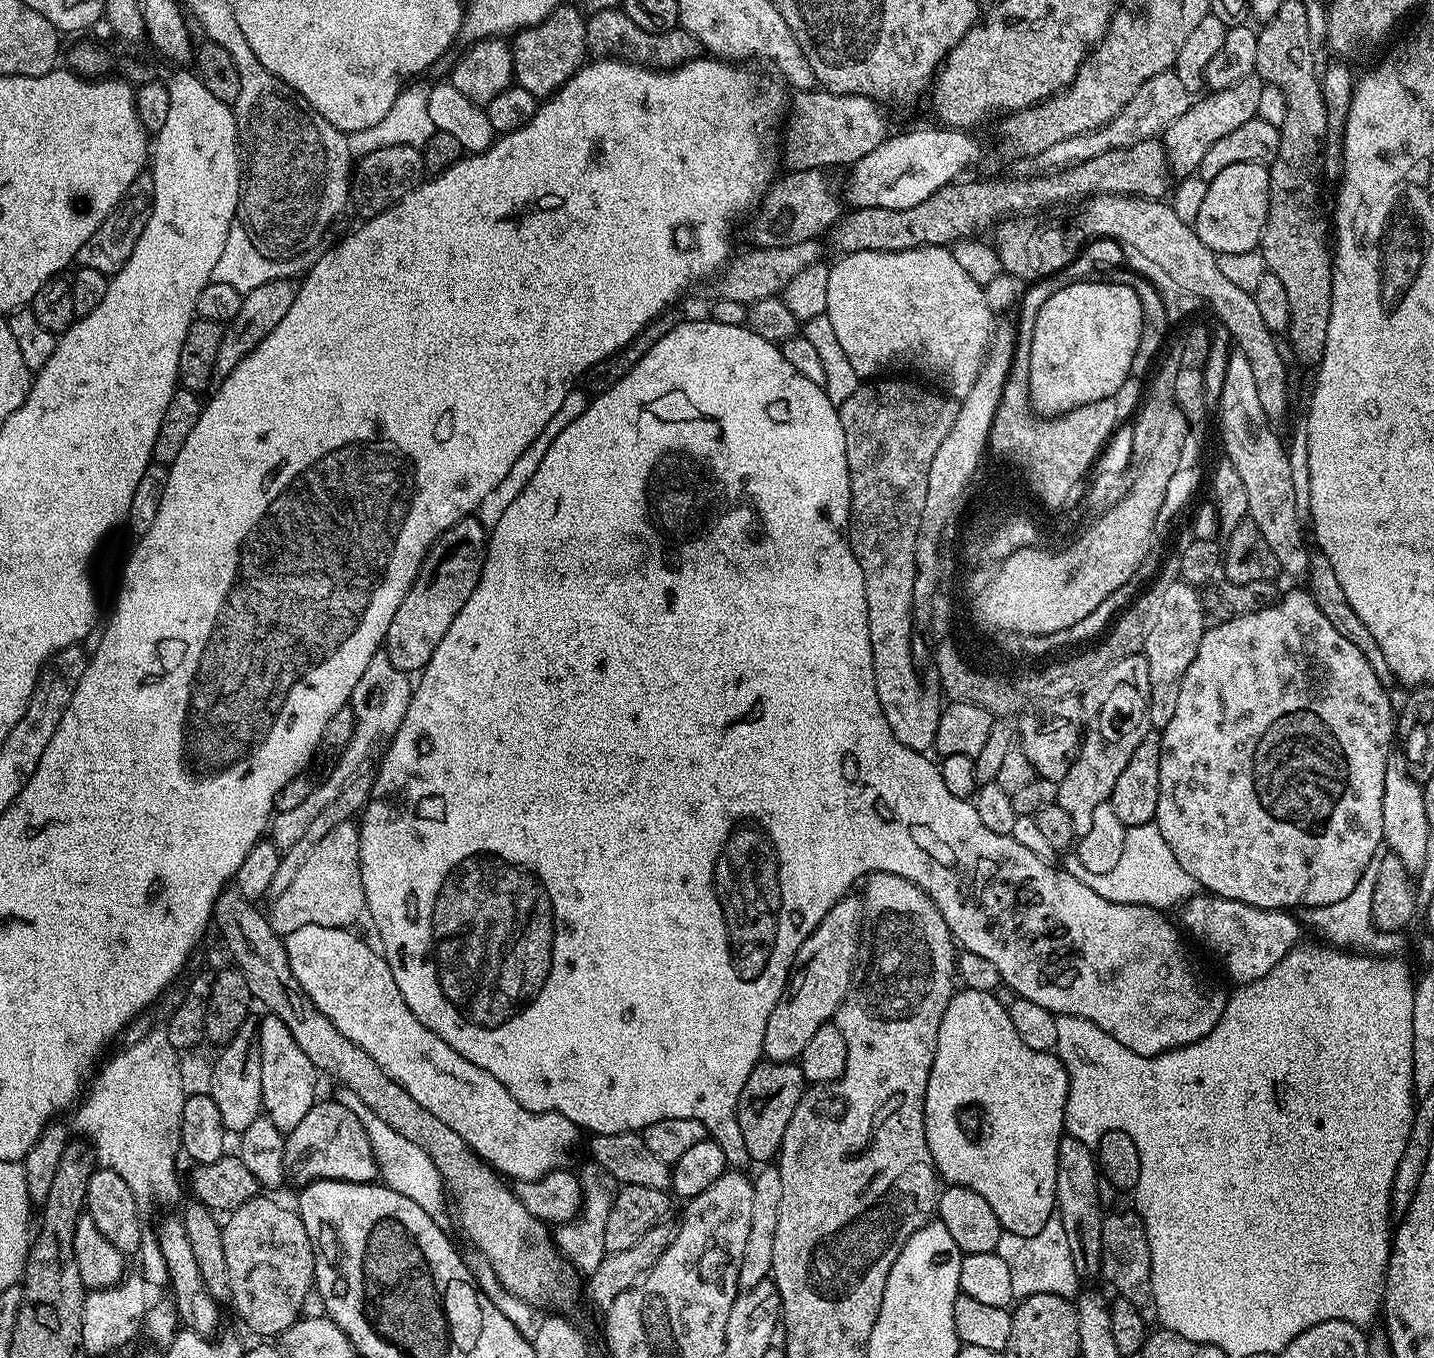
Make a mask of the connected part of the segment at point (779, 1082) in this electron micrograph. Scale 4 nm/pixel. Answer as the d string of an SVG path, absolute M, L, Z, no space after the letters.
M764 1058L750 1070L750 1078L746 1078L746 1086L742 1086L736 1107L736 1127L746 1142L749 1161L772 1162L777 1159L786 1126L790 1126L790 1118L804 1096L805 1087L799 1063L790 1060L778 1062Z

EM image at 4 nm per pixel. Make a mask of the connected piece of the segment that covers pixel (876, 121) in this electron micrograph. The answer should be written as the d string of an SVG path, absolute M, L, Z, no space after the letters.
M800 90L795 95L793 100L791 97L790 111L786 116L788 137L784 140L784 158L782 154L785 169L833 170L839 164L851 166L870 154L874 146L883 143L890 135L888 120L884 117L885 109L870 98L827 90Z

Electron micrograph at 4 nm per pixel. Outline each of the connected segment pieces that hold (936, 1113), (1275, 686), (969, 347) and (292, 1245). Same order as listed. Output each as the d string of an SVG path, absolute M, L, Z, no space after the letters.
M961 987L953 991L950 1002L946 1006L946 1014L942 1014L942 1022L938 1026L938 1046L934 1054L934 1066L930 1066L930 1078L926 1082L926 1098L924 1099L924 1125L926 1126L926 1142L930 1146L932 1161L937 1173L945 1185L957 1184L963 1188L974 1190L974 1194L982 1194L986 1202L990 1202L990 1210L998 1214L998 1222L1005 1232L1020 1235L1036 1235L1045 1226L1047 1220L1054 1215L1056 1206L1056 1167L1058 1166L1058 1146L1064 1130L1064 1111L1068 1101L1068 1075L1055 1051L1039 1052L1030 1050L1022 1038L1018 1038L1018 1030L1014 1030L1014 1022L1010 1022L1010 1014L999 995Z
M1307 591L1288 592L1285 596L1283 593L1282 598L1277 599L1275 604L1266 606L1254 614L1242 614L1238 618L1222 620L1205 627L1204 637L1198 646L1198 654L1194 654L1194 662L1190 662L1190 670L1186 670L1186 678L1182 678L1182 690L1178 690L1178 703L1174 715L1170 717L1170 723L1160 732L1162 758L1158 766L1158 810L1155 823L1161 830L1162 837L1166 838L1166 845L1170 846L1170 850L1174 850L1174 858L1178 858L1182 870L1186 870L1186 874L1190 874L1190 878L1194 878L1205 893L1230 898L1234 902L1246 902L1255 908L1303 910L1314 906L1330 906L1330 902L1339 902L1342 898L1346 898L1346 894L1350 894L1350 890L1354 890L1354 886L1358 885L1358 880L1365 873L1366 866L1369 865L1372 858L1378 855L1381 851L1379 848L1382 848L1384 844L1382 790L1386 782L1386 766L1390 759L1390 753L1393 751L1393 749L1391 750L1392 740L1394 744L1394 737L1398 732L1398 720L1394 715L1394 708L1392 712L1392 700L1388 697L1388 691L1386 685L1380 681L1380 676L1370 666L1370 662L1366 662L1362 650L1358 650L1358 646L1354 646L1354 642L1342 638L1342 634L1338 634L1338 630L1334 630L1334 626L1326 618L1326 614L1322 614L1322 610L1318 610L1318 606Z
M926 246L925 248L915 248L914 250L898 250L897 252L875 252L866 250L865 252L850 252L839 257L840 261L836 265L832 264L828 269L829 281L827 283L826 313L830 318L834 331L838 334L839 345L846 353L847 361L854 366L854 370L860 378L880 378L885 374L912 374L917 372L925 381L939 386L947 395L953 398L963 398L970 394L970 388L978 378L978 374L984 368L984 354L988 351L988 343L992 341L994 331L993 310L987 304L987 294L981 284L970 278L952 251L947 247Z
M258 1194L254 1198L250 1198L246 1202L242 1202L242 1206L238 1206L234 1211L227 1213L226 1219L222 1224L222 1250L226 1253L226 1266L230 1269L230 1301L231 1307L236 1307L238 1315L244 1319L244 1324L252 1332L257 1332L260 1338L276 1338L280 1333L285 1332L295 1320L301 1319L304 1310L304 1299L308 1292L313 1291L314 1281L316 1279L316 1255L312 1249L310 1242L310 1234L306 1234L306 1226L302 1226L302 1218L299 1211L287 1208L284 1204L279 1204L276 1200L271 1200L271 1195Z

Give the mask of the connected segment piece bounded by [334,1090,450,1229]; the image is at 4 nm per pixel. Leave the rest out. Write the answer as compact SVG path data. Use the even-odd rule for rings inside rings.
M340 1090L340 1093L335 1093L334 1099L342 1106L346 1106L346 1110L354 1113L358 1122L362 1122L372 1147L372 1153L376 1156L379 1179L384 1185L398 1194L406 1194L406 1198L410 1198L410 1202L418 1202L418 1206L422 1206L422 1210L426 1210L426 1214L430 1214L430 1218L434 1218L434 1222L438 1222L440 1228L447 1229L449 1227L450 1200L446 1195L444 1179L440 1176L438 1166L434 1166L430 1154L426 1154L414 1142L410 1142L405 1136L398 1134L398 1130L390 1130L390 1126L386 1126L386 1122L382 1122L364 1105L362 1098L358 1098L358 1094Z

